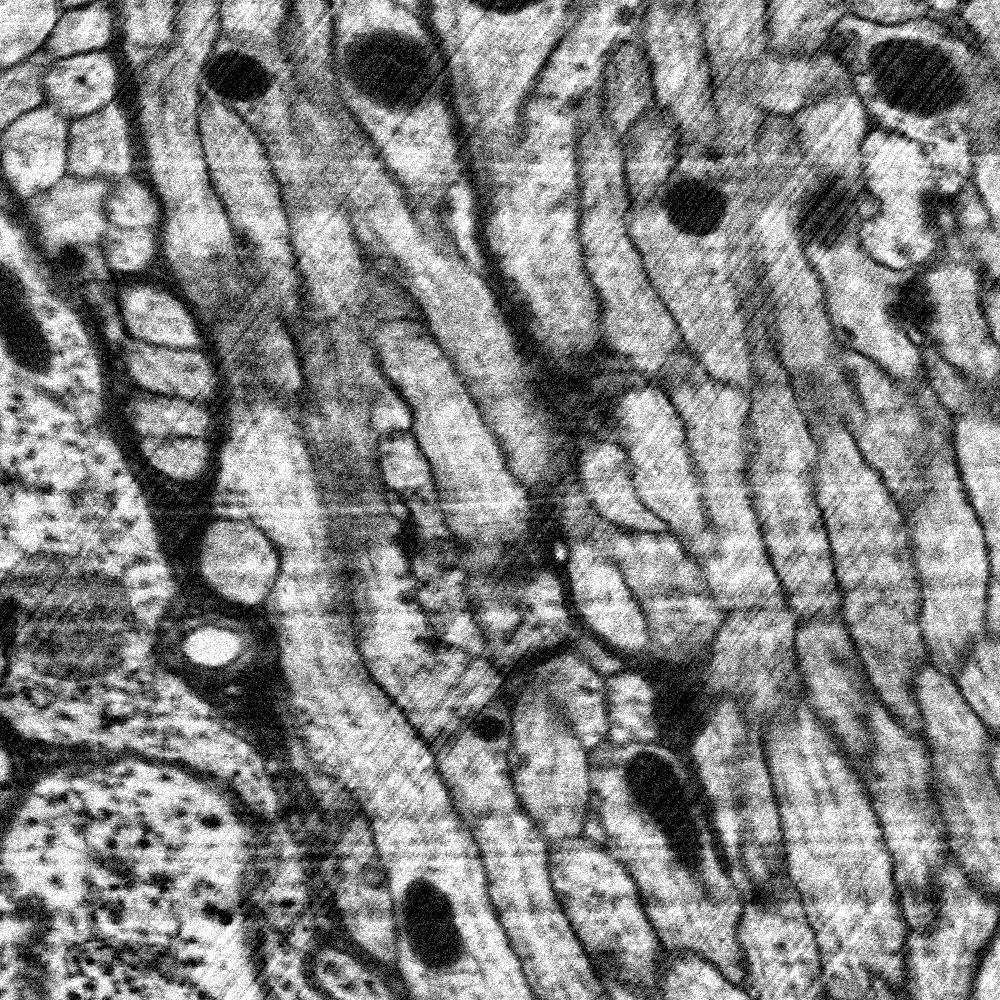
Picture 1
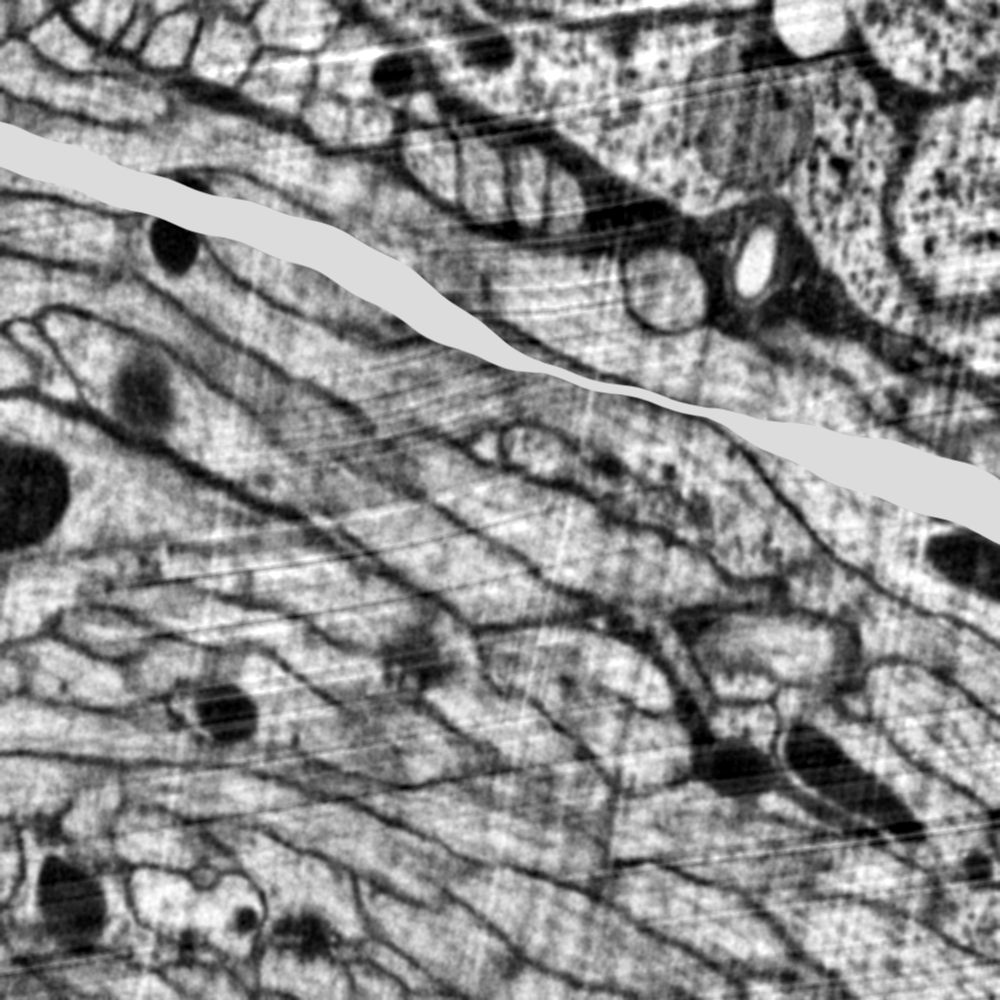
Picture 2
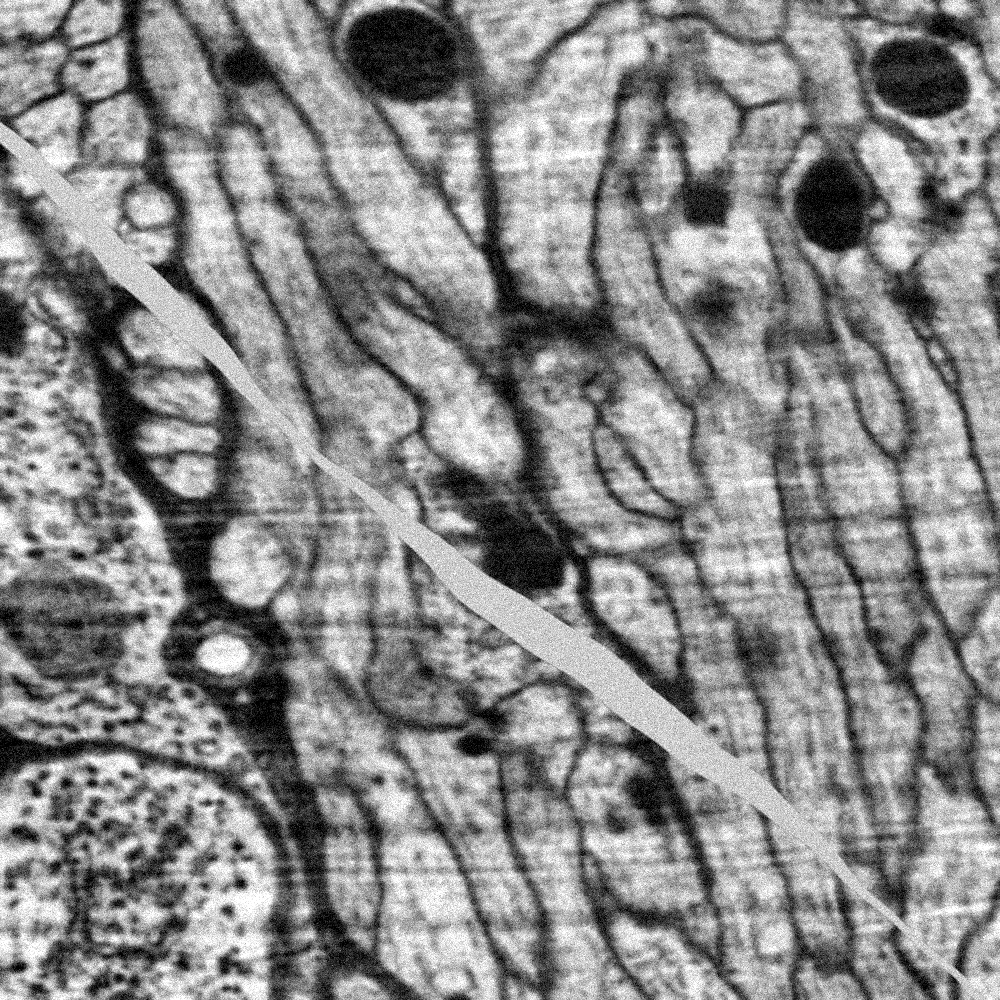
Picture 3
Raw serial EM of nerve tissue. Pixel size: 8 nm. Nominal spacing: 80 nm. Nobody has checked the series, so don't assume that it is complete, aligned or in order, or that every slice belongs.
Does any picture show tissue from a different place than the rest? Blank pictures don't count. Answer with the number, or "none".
none

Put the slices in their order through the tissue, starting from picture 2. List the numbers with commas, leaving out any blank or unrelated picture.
2, 1, 3

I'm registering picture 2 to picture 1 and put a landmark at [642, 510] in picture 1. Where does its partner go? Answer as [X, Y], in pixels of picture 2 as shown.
[543, 702]

